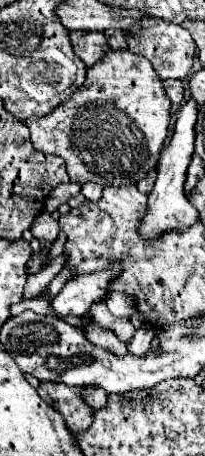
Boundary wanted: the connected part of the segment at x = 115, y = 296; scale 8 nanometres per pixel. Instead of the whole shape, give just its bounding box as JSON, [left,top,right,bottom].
[106,291,136,315]

